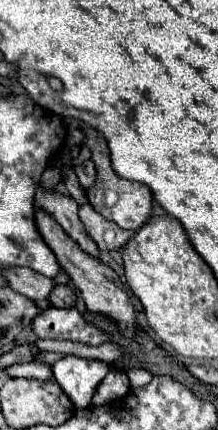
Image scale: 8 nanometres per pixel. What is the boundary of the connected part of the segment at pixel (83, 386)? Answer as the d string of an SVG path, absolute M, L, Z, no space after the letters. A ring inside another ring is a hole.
M66 355L52 365L52 373L74 407L84 409L90 405L98 383L106 377L108 365L104 361Z

